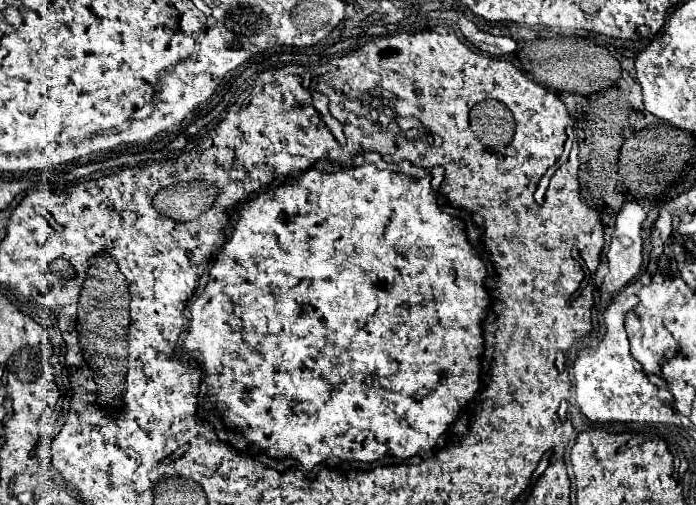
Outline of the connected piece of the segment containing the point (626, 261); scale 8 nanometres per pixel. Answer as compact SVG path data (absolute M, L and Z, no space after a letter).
M627 201L615 219L615 231L607 253L609 273L603 281L609 293L617 293L629 285L629 281L633 281L641 269L641 229L645 225L645 217L647 213L639 203Z

